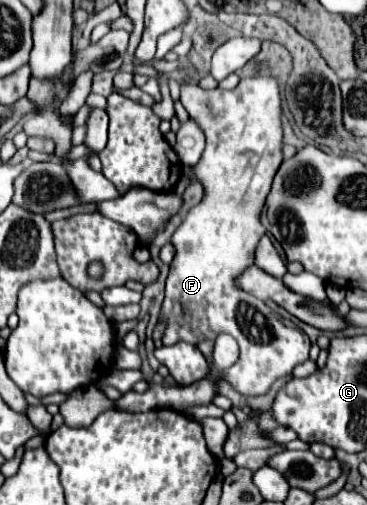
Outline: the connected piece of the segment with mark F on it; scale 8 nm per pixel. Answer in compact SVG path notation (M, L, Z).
M247 77L231 89L201 89L195 85L181 87L181 103L187 109L189 117L199 125L205 133L205 151L201 161L193 167L195 177L205 187L205 197L199 205L187 211L183 223L173 233L171 243L177 253L171 261L171 271L165 285L165 301L159 313L159 321L165 323L162 343L169 346L175 341L187 341L199 347L209 363L207 377L213 377L213 341L219 331L231 333L241 343L241 357L231 369L223 369L217 373L221 381L227 381L237 393L247 397L265 395L271 385L285 375L291 375L293 367L303 363L309 357L311 341L299 331L295 325L283 325L279 315L269 309L261 299L247 295L247 291L239 289L237 277L251 265L255 265L255 247L259 239L265 235L265 227L259 223L259 213L265 203L265 197L271 189L273 177L283 161L283 109L281 109L281 93L279 81L275 77Z

